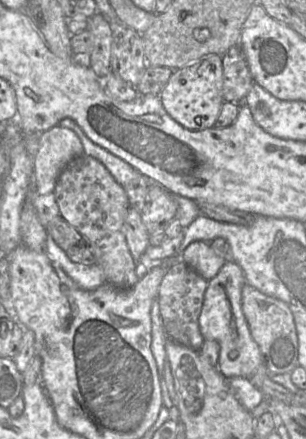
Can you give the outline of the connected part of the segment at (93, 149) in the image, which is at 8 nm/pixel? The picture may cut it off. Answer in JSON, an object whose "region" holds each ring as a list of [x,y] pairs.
{"region":[[[64,118],[57,126],[68,128],[75,132],[81,140],[84,149],[83,154],[100,161],[120,185],[125,186],[128,183],[147,183],[149,187],[151,183],[156,183],[150,178],[142,175],[138,170],[121,158],[92,142],[72,119]]]}

